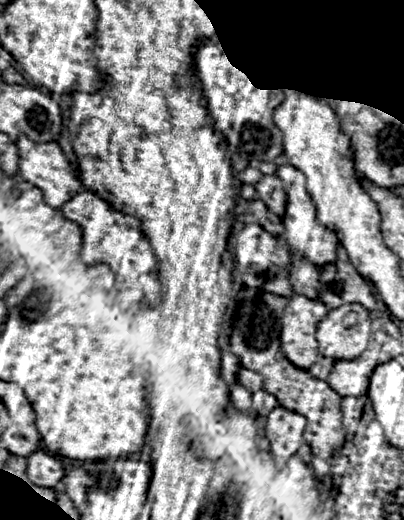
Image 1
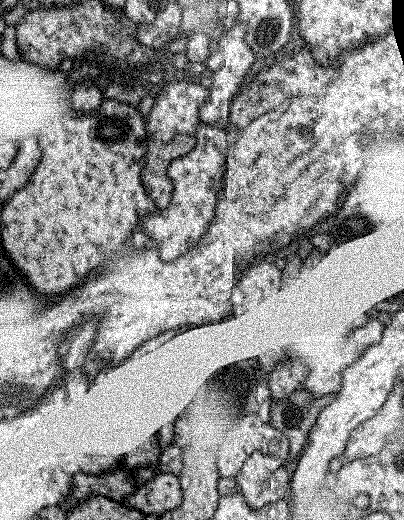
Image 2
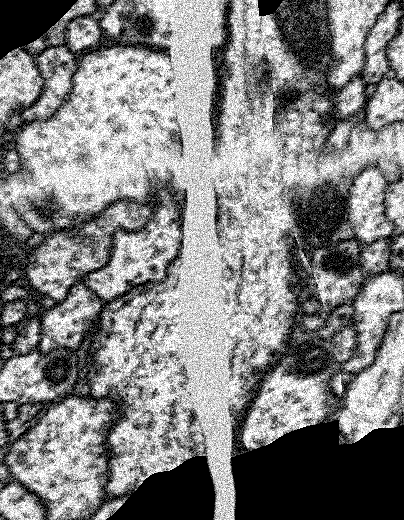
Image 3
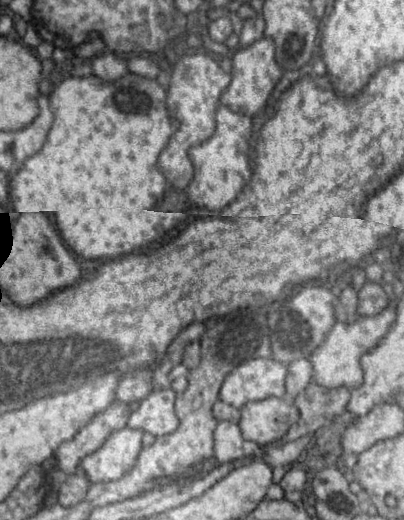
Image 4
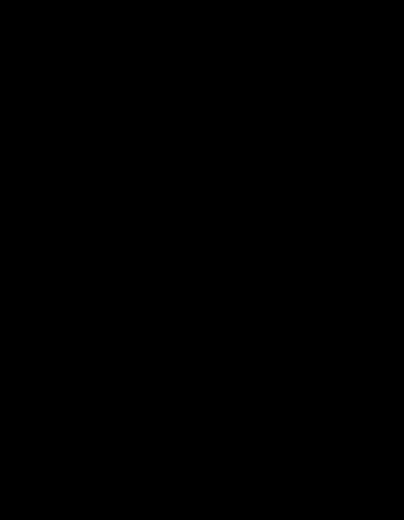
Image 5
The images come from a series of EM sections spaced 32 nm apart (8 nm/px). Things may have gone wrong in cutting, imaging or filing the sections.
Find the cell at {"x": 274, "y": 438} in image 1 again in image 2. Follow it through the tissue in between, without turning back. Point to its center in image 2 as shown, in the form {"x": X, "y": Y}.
{"x": 164, "y": 494}

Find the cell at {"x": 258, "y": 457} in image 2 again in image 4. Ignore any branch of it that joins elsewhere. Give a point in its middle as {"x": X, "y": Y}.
{"x": 265, "y": 422}

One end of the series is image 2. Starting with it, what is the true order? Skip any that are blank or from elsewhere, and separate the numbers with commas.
2, 1, 3, 4

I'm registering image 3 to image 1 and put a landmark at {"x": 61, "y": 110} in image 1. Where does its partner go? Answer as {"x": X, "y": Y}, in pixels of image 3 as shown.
{"x": 77, "y": 380}

